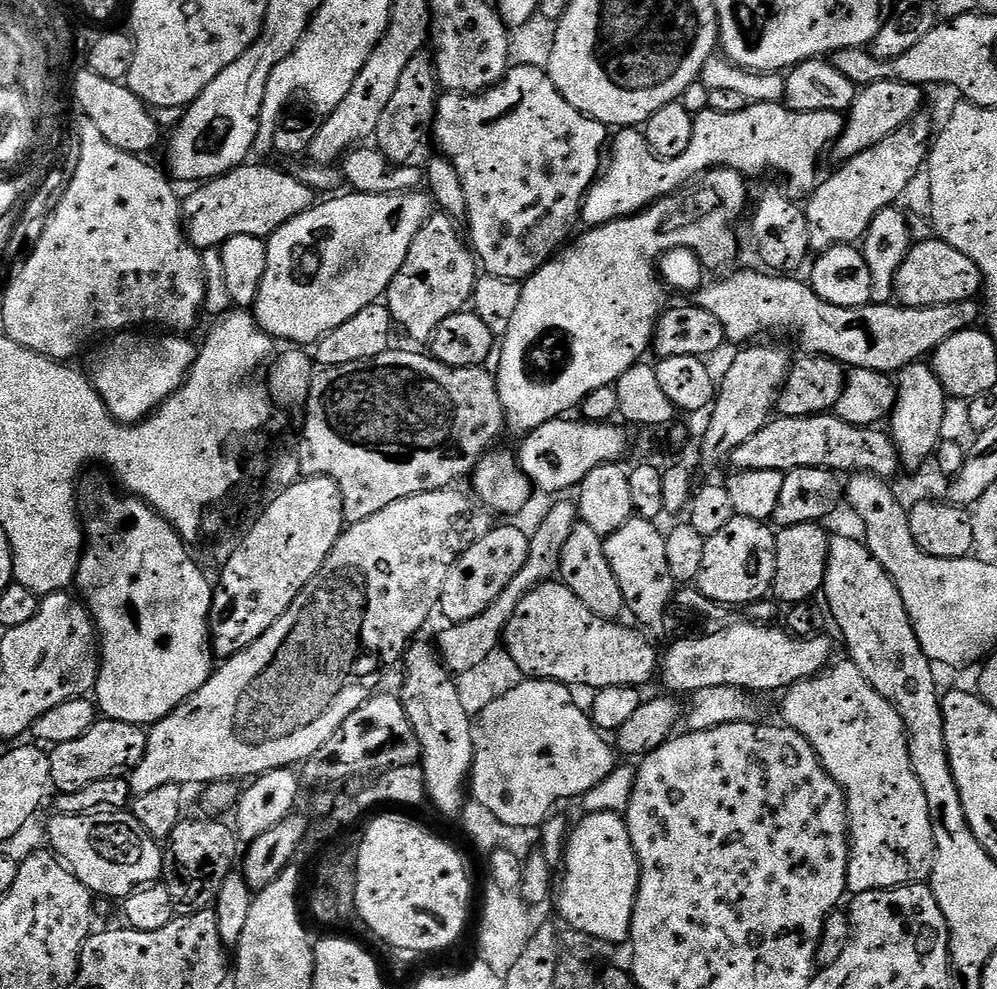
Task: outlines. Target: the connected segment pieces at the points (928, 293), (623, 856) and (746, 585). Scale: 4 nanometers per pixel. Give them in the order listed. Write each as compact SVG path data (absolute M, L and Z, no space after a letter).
M939 238L913 243L894 278L895 299L905 308L960 304L964 300L976 300L981 292L978 266L962 250L954 250L954 246Z
M590 812L581 817L571 829L568 845L564 847L564 877L558 880L560 916L571 931L590 934L597 942L620 944L624 940L625 943L632 930L632 911L640 885L640 863L630 842L625 817L619 812Z
M737 515L730 522L726 522L726 527L718 530L718 534L707 537L704 545L706 550L702 553L702 570L698 570L698 578L694 584L702 595L712 600L713 604L747 606L765 599L771 593L776 565L776 532L765 521Z

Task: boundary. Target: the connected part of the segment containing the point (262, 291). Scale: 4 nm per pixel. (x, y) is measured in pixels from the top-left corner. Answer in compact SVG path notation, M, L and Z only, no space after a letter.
M355 190L349 193L349 196L336 194L321 199L324 200L321 204L320 201L313 203L311 208L267 237L266 274L262 274L254 315L262 331L277 341L289 340L292 346L315 345L330 330L338 330L342 322L350 322L358 310L366 310L366 306L377 303L387 293L394 274L402 270L410 242L414 242L418 230L430 215L429 197L420 190L393 196Z

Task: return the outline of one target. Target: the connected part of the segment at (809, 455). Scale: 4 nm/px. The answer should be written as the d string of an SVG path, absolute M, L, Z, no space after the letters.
M835 414L823 416L780 416L768 421L754 438L742 442L731 454L731 467L737 472L746 470L778 470L779 472L793 472L799 468L825 468L828 472L837 474L863 474L876 476L879 480L891 481L896 471L901 471L900 456L896 452L896 444L887 431L879 432L879 427L859 428L850 422L842 422Z

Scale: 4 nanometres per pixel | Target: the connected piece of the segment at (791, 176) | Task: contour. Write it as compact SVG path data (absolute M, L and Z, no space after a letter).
M752 102L746 110L738 110L738 114L718 114L711 110L699 112L694 117L694 138L690 138L686 154L678 154L678 158L669 160L659 160L652 153L639 127L619 129L611 137L610 151L600 175L584 196L580 215L588 226L609 224L633 216L665 196L679 192L714 168L728 168L745 178L760 176L767 168L781 172L788 179L788 195L797 202L807 201L818 183L816 171L820 168L820 159L844 133L844 121L845 117L839 112L795 112L780 102Z

